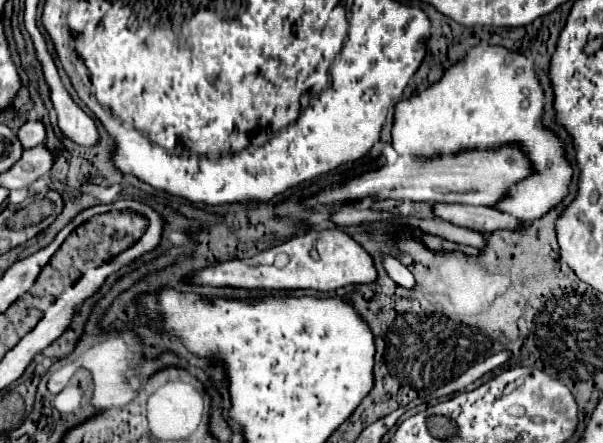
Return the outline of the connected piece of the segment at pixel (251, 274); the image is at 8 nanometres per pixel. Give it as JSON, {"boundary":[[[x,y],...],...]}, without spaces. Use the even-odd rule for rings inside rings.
{"boundary":[[[326,229],[326,231],[310,231],[302,237],[292,237],[264,253],[258,253],[250,259],[226,261],[216,267],[206,267],[196,271],[192,283],[212,285],[212,287],[248,287],[248,289],[314,289],[314,291],[336,291],[340,287],[352,283],[370,283],[376,281],[376,269],[372,257],[344,231]],[[278,253],[286,253],[290,257],[288,265],[276,267],[274,259]]]}

